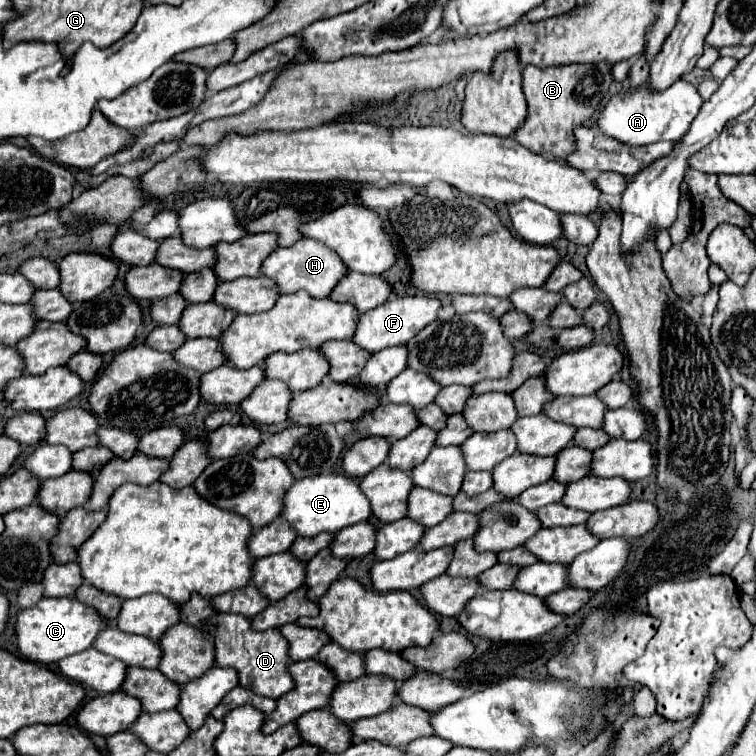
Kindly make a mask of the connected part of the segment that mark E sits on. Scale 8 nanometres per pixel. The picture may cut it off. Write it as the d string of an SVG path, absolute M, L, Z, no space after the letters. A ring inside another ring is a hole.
M318 475L294 481L292 489L288 489L286 493L284 511L280 515L280 519L290 521L290 525L298 529L298 535L306 537L314 537L318 533L338 533L344 527L368 521L370 517L372 507L358 485L358 479L346 475Z

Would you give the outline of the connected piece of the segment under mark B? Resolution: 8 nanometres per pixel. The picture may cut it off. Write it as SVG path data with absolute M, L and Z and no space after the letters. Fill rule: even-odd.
M608 61L592 63L570 63L570 65L552 65L540 69L536 65L526 65L522 69L522 87L528 101L528 115L524 123L516 129L516 139L520 145L526 145L534 153L550 151L556 159L566 157L574 151L574 127L588 121L608 93L614 77L612 65Z

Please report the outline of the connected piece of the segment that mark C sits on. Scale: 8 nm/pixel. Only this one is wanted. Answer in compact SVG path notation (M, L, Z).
M44 597L38 605L24 609L18 615L16 623L16 635L18 635L18 649L22 655L30 661L38 663L58 663L60 659L80 653L88 647L92 647L96 635L102 629L108 629L112 621L102 617L96 609L90 605L80 603L76 597L58 597L58 599L48 599Z

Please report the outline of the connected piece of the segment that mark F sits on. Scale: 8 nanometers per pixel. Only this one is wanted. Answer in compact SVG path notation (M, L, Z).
M428 295L392 297L380 307L370 309L364 315L360 315L360 323L352 341L356 345L362 345L362 349L370 349L372 353L386 347L394 347L394 345L404 345L406 341L410 341L416 333L420 333L426 325L430 325L436 319L440 307L442 303L438 297L428 297Z

